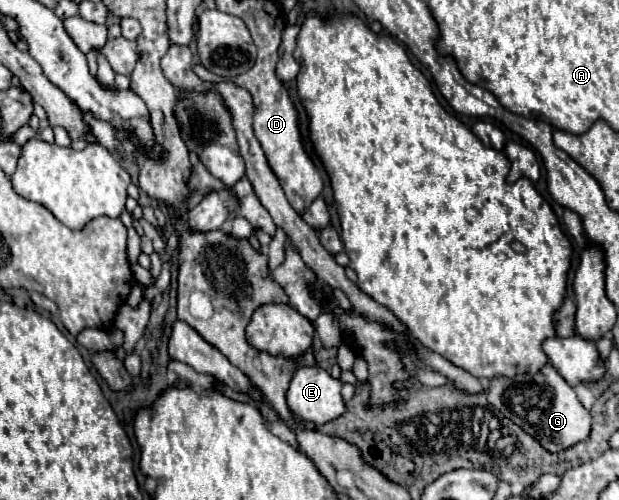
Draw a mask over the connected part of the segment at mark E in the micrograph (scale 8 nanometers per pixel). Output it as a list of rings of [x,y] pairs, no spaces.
[[[298,367],[286,391],[288,409],[314,425],[334,421],[346,411],[340,389],[342,383],[322,367]]]

